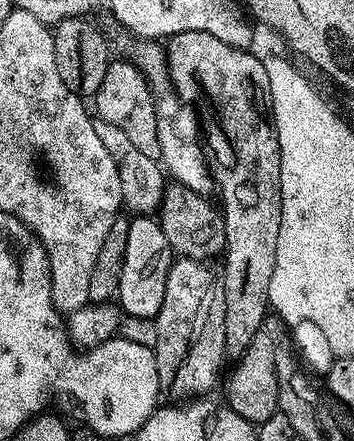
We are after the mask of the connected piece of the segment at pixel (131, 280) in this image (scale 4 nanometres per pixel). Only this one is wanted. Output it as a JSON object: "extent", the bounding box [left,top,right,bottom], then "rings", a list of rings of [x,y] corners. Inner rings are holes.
{"extent":[115,214,170,320],"rings":[[[148,214],[133,215],[128,220],[126,246],[115,294],[118,307],[124,316],[137,316],[147,320],[155,318],[162,306],[169,263],[170,249],[166,234],[162,234],[159,219]]]}

